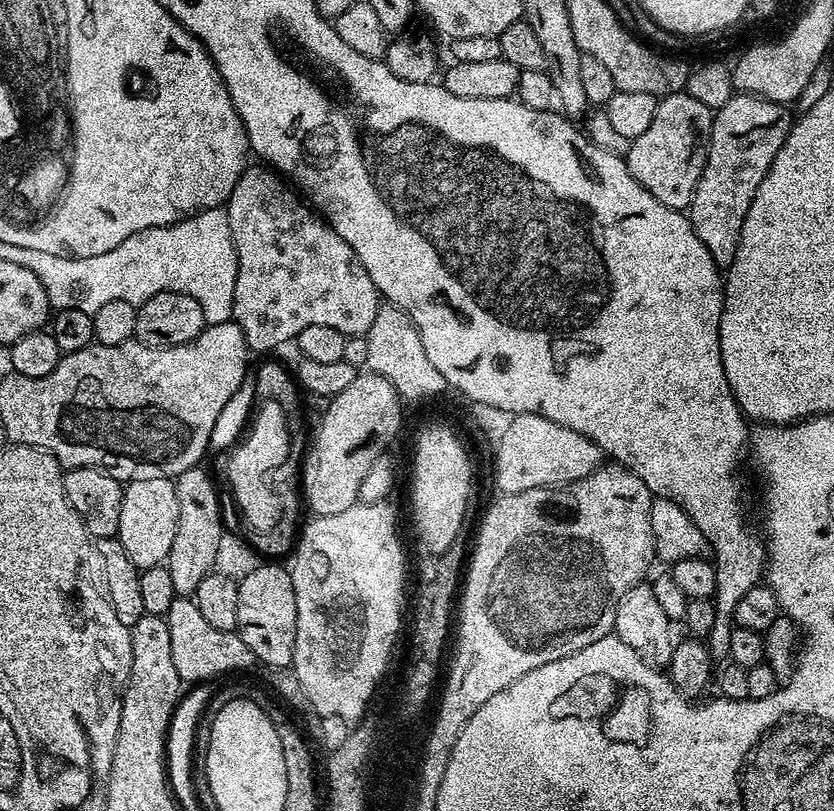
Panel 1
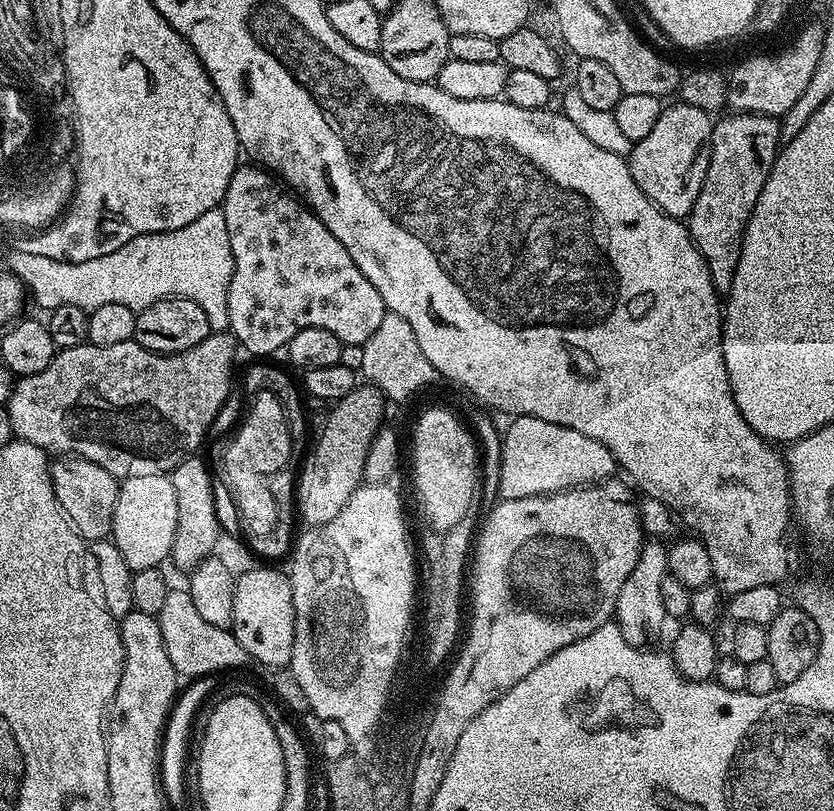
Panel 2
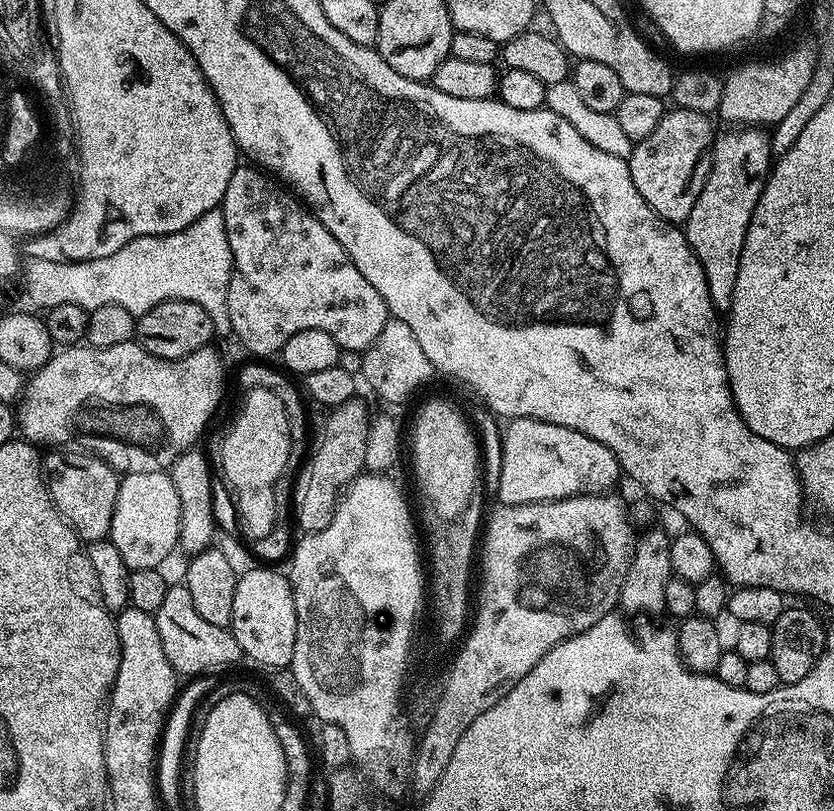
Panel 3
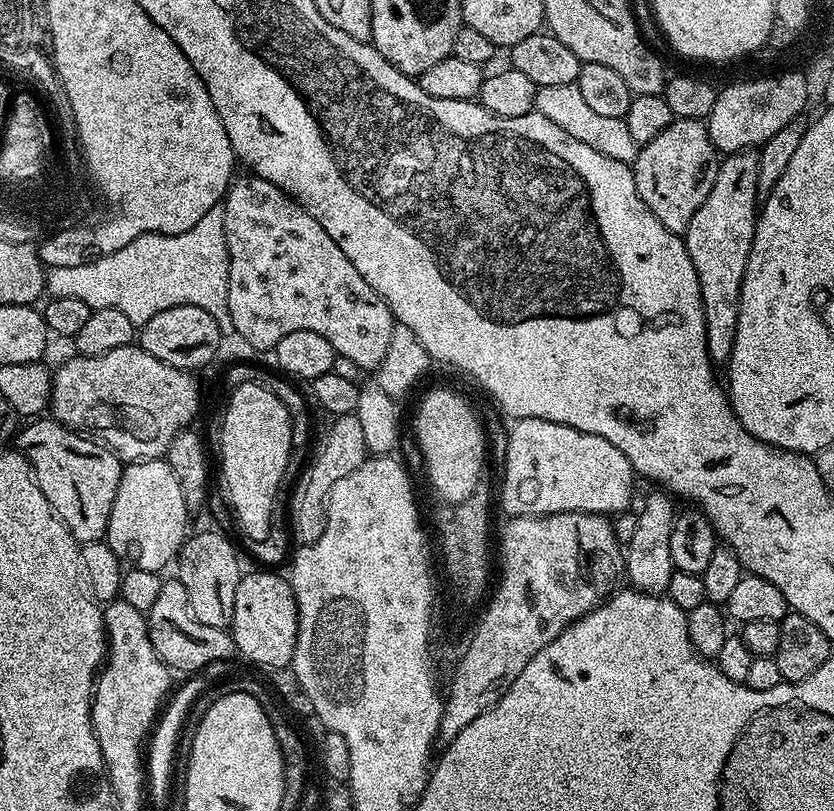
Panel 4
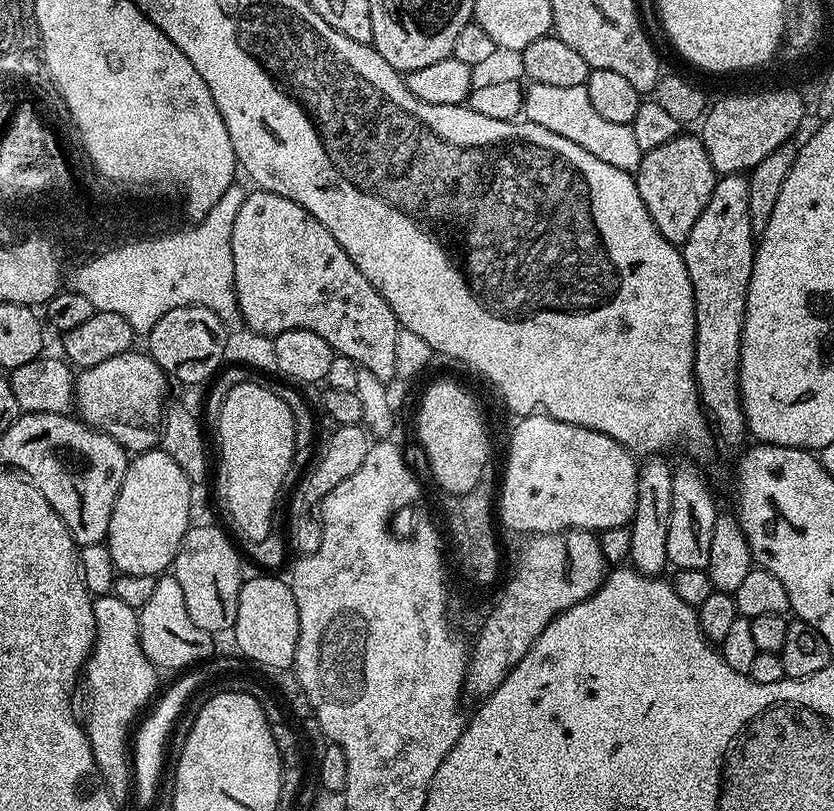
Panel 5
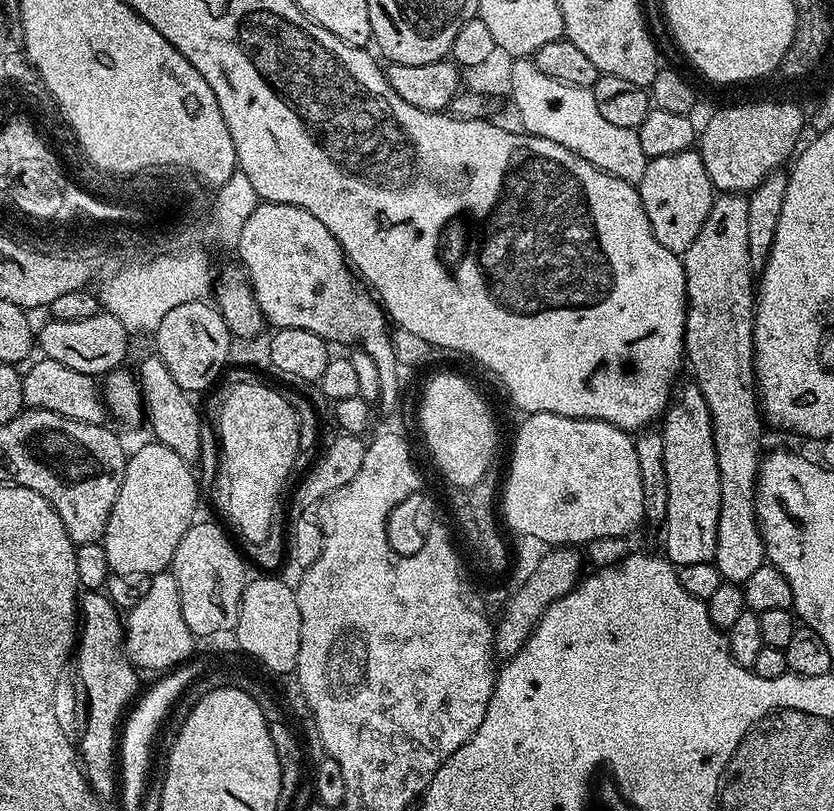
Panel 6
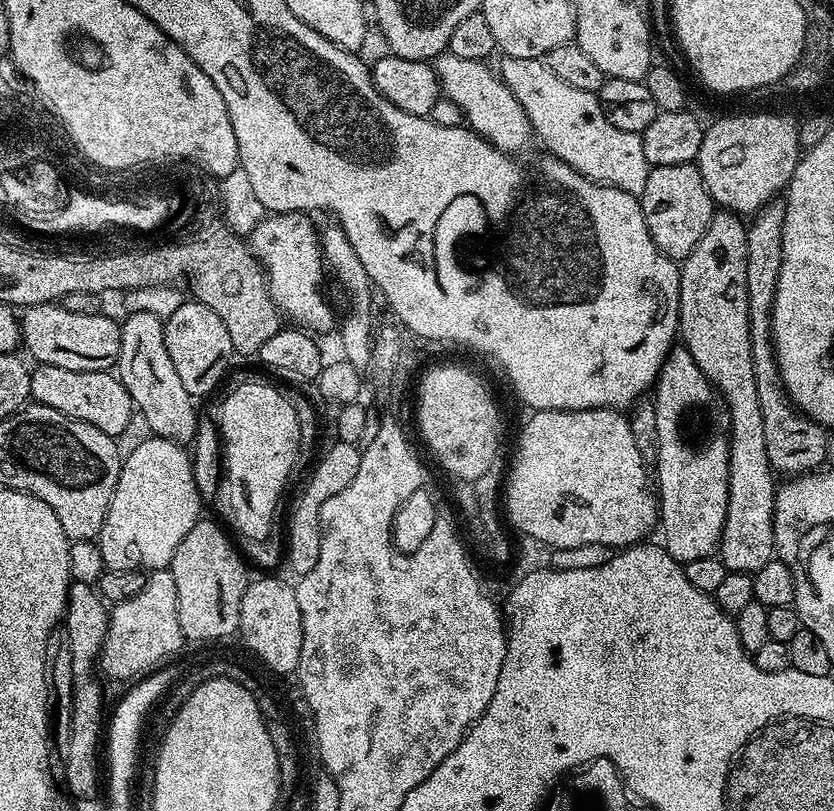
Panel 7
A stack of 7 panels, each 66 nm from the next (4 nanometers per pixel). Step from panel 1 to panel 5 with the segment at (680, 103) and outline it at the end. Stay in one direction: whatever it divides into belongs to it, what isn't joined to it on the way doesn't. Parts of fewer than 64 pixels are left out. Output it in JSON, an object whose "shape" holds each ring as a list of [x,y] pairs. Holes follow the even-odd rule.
{"shape":[[[681,134],[644,153],[634,175],[638,194],[642,202],[646,202],[646,210],[650,210],[650,218],[654,226],[658,226],[662,238],[683,246],[686,238],[690,238],[690,230],[694,230],[694,222],[698,222],[698,214],[706,210],[706,202],[710,202],[718,179],[710,162],[710,154],[706,154],[706,146],[700,141],[699,135]]]}

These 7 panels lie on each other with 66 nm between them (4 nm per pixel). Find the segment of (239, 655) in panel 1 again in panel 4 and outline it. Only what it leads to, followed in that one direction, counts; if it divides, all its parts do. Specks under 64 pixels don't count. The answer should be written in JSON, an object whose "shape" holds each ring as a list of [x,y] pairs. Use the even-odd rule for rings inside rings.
{"shape":[[[179,578],[164,580],[154,606],[146,614],[148,617],[148,633],[154,650],[167,664],[169,669],[184,674],[199,673],[207,664],[216,664],[228,655],[233,655],[234,645],[231,631],[214,626],[206,626],[194,618],[194,610],[190,610],[190,597],[186,594],[186,586],[182,586]]]}

